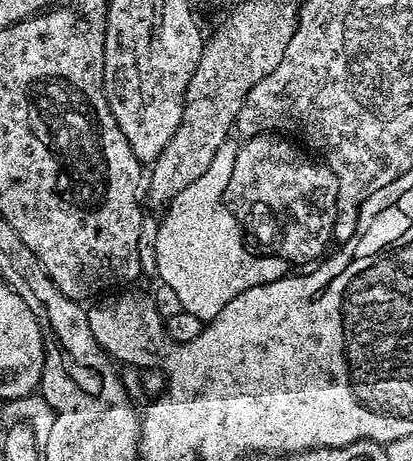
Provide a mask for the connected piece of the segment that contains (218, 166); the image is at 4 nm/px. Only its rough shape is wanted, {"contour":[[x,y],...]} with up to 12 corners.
{"contour":[[237,147],[159,221],[155,275],[203,322],[290,272],[224,202]]}

